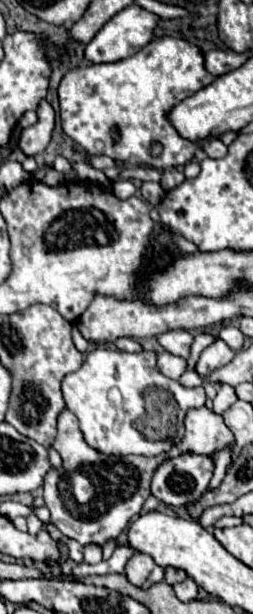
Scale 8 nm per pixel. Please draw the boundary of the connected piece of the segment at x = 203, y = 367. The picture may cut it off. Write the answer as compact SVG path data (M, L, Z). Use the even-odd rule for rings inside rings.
M215 339L199 357L199 363L197 363L197 371L201 377L205 377L211 369L217 369L219 365L227 365L231 359L235 357L235 353L225 345L223 339Z

